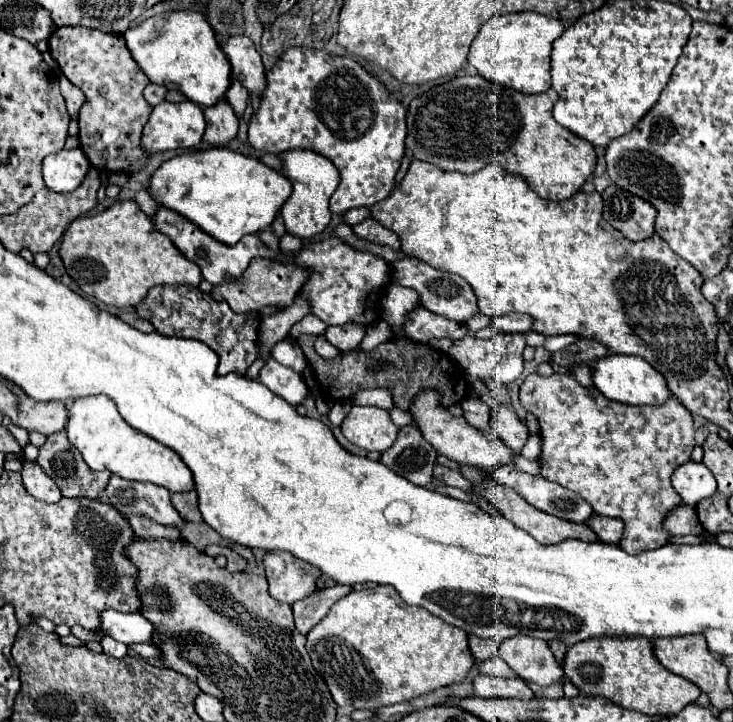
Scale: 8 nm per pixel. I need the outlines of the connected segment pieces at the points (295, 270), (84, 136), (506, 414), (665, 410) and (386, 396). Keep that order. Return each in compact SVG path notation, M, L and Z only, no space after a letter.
M254 259L240 283L224 283L224 287L214 287L212 295L216 301L226 301L234 313L262 315L266 307L290 307L296 293L300 291L300 283L304 283L304 271L300 271L300 267L284 267L268 263L268 259Z
M58 27L48 39L48 47L62 73L86 95L78 117L78 139L88 161L100 171L140 173L152 157L140 145L142 129L152 111L142 97L142 91L150 81L126 49L124 37L120 33L104 33L86 27Z
M504 405L492 409L492 429L512 449L512 453L520 453L530 437L528 427L518 419L514 411L506 409Z
M532 373L520 385L520 403L540 423L540 465L544 479L578 493L596 513L622 519L626 527L620 547L624 551L636 553L642 549L656 549L666 543L670 535L662 531L662 519L672 507L682 503L670 483L670 475L678 465L690 461L690 453L694 449L692 415L684 405L680 405L680 401L670 399L664 407L632 407L606 399L598 389L584 389L570 375L554 373L552 377L542 377Z
M366 389L366 391L358 391L354 395L354 403L356 405L374 405L374 407L384 407L384 409L392 409L392 395L388 389Z

